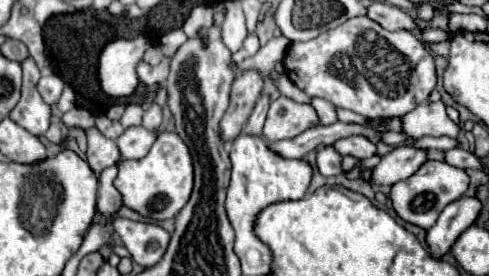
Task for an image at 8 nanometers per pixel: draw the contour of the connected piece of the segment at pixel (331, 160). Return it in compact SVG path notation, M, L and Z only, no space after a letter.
M332 147L320 149L320 151L318 151L318 157L316 157L316 163L318 163L318 171L320 171L324 177L344 173L344 171L342 171L342 157L340 157L340 153L336 153L336 149L332 149Z

